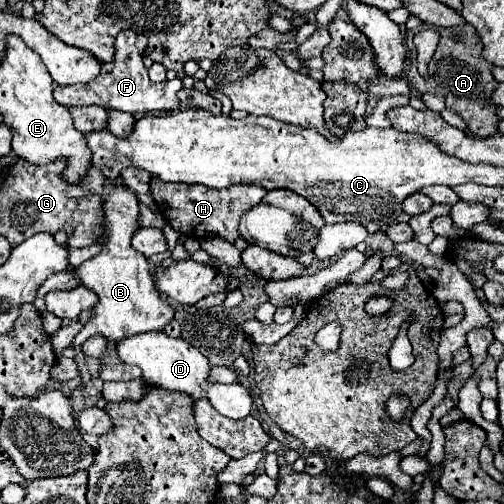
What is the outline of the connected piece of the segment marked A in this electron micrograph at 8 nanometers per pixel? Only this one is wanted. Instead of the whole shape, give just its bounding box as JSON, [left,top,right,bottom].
[405,24,501,138]

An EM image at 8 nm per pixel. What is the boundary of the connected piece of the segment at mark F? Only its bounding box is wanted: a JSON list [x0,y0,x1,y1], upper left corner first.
[53,29,183,114]

